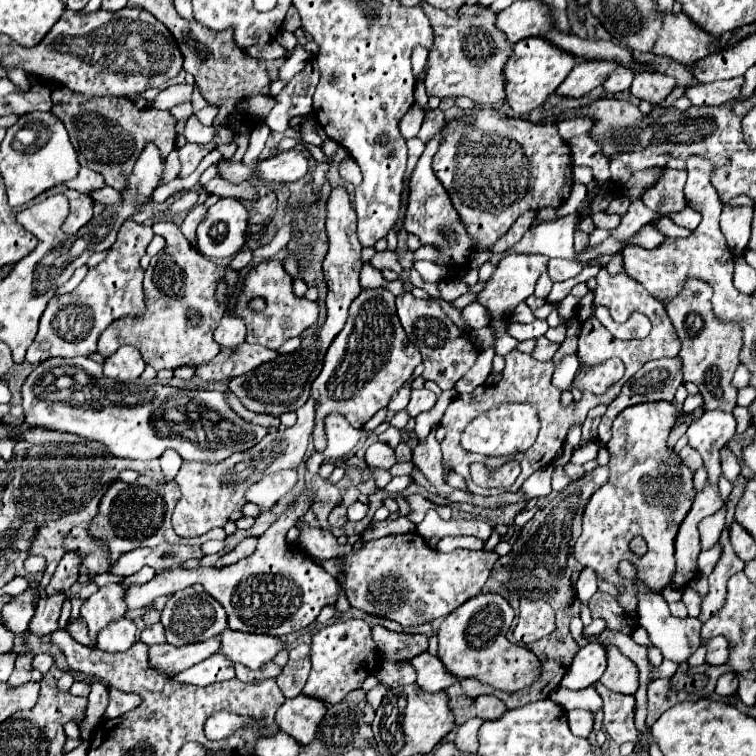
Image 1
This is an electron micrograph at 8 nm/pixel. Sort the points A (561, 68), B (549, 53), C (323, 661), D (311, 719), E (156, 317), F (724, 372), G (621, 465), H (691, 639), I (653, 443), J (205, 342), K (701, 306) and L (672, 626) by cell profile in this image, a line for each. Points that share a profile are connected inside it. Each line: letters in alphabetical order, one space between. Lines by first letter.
A B
C
D
E J
F K
G I
H L

